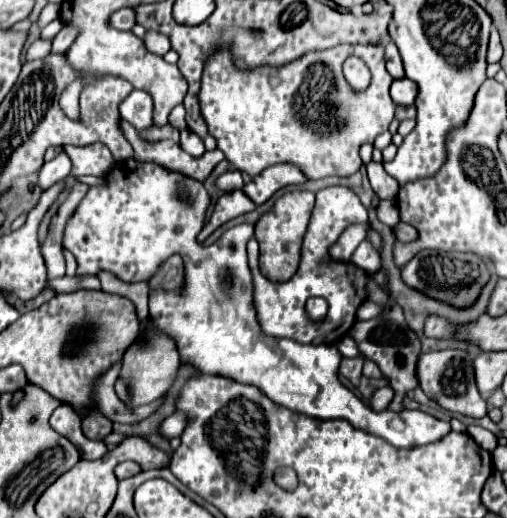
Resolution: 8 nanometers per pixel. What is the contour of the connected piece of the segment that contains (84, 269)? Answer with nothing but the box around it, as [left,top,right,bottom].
[62,159,448,449]

